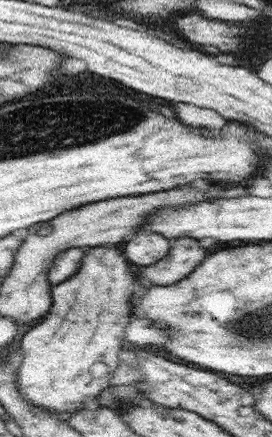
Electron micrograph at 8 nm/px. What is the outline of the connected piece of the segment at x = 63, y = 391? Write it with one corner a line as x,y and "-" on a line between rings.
103,247
91,249
73,277
51,287
52,304
47,317
21,339
24,357
17,373
17,386
27,401
51,412
75,413
83,399
99,396
103,389
110,387
111,376
118,366
119,347
125,339
123,333
131,319
131,291
133,271
127,259
117,249

